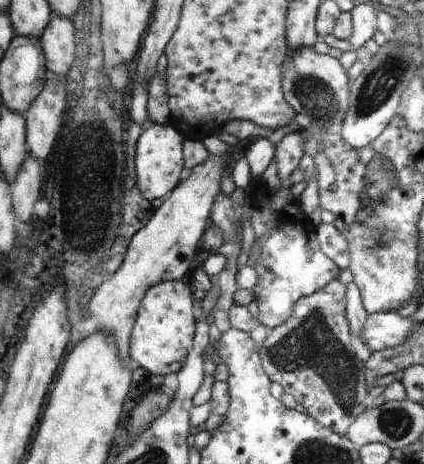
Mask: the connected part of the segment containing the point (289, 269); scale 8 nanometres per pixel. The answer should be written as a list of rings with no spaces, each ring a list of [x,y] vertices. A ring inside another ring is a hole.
[[[294,131],[284,136],[274,149],[273,160],[281,182],[279,193],[270,192],[267,185],[257,179],[250,182],[246,196],[254,209],[251,211],[251,225],[263,231],[268,229],[264,235],[256,238],[250,262],[254,264],[253,268],[260,277],[261,285],[257,293],[258,314],[255,322],[270,328],[285,323],[299,299],[323,289],[329,281],[338,277],[340,271],[335,262],[321,251],[319,242],[315,239],[318,223],[303,213],[303,209],[299,207],[299,198],[293,197],[289,192],[292,186],[289,176],[299,167],[299,161],[305,154],[303,143],[303,137]],[[265,252],[274,258],[273,270],[258,263],[259,254]]]

